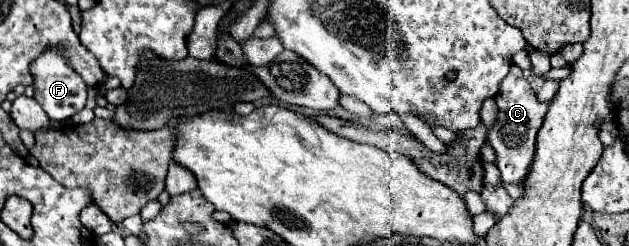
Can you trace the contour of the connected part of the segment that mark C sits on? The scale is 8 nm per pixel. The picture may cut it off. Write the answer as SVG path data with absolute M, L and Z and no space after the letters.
M511 65L507 77L501 81L495 101L497 101L497 125L489 129L489 145L497 153L497 167L501 171L501 183L523 185L535 157L535 137L543 125L549 103L541 103L537 99L535 91L531 89L529 81L523 77L517 65Z

